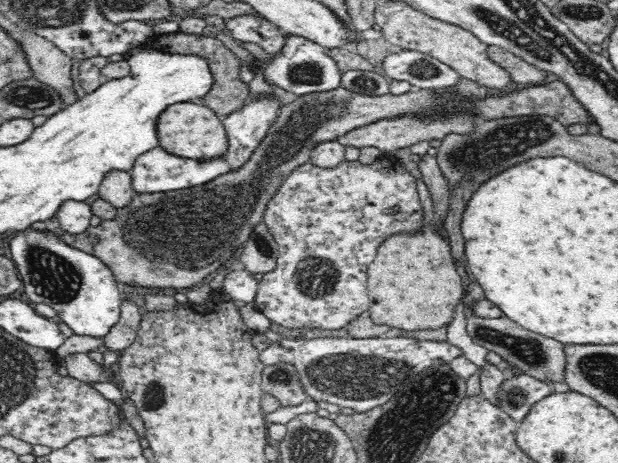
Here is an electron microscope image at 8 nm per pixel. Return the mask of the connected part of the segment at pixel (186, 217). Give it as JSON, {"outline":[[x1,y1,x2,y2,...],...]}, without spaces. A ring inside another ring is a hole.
{"outline":[[560,79,548,83,548,85,543,83,531,85,529,88,509,95,500,97,496,94,490,94,483,100,472,101,463,101,457,96,452,98,452,94,436,96,432,90,416,88,402,95,388,93,381,96,360,95,348,91,342,86,331,92,306,93,279,109,280,115,278,115,276,122,269,127,266,137,255,146,252,155,248,157,248,161,245,161,244,165,240,165,238,169,231,169,228,173,222,173,222,175,215,177,208,183,187,187,186,189,164,193,135,194,126,207,117,210,116,217,113,220,102,220,98,226,90,226,88,231,82,234,74,235,59,232,59,235,68,245,84,250,86,253,94,255,94,257,99,257,113,271,117,281,122,281,122,283,152,287,152,289,166,289,166,287,185,289,193,287,209,273,226,263,228,258,232,257,234,251,242,243,248,241,255,227,263,222,263,213,267,203,278,191,288,174,309,160,310,153,315,145,337,139,357,127,372,123,372,121,404,116,405,114,420,114,420,116,428,114,430,116,434,111,434,105,435,107,441,105,441,111,446,111,444,107,454,107,456,105,457,112,460,110,464,113,474,114,479,121,524,115,546,115,555,118,565,126,574,124,588,126,595,123,592,116,586,112,586,108,573,96,572,90],[91,237,95,237,97,242,90,242,88,239]]}

